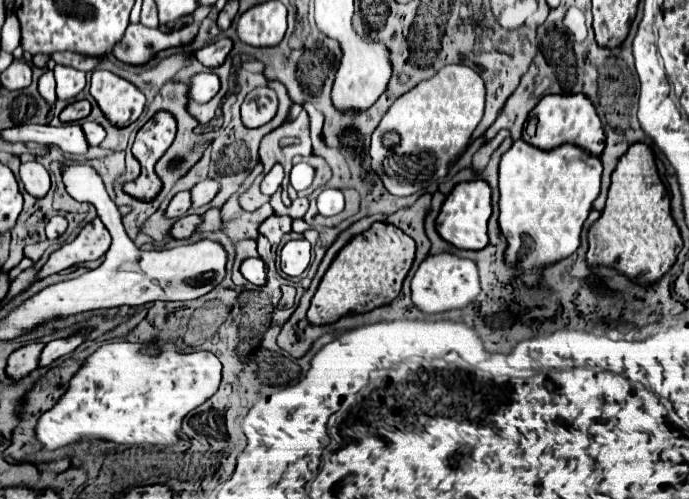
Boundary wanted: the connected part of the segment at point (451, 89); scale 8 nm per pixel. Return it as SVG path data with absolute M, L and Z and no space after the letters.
M461 64L441 68L441 72L437 72L433 78L419 82L415 88L397 98L393 106L387 110L387 114L383 116L371 138L369 148L371 168L381 176L385 188L395 196L409 196L419 190L425 190L429 180L433 182L445 178L449 166L465 152L465 148L471 142L471 134L483 116L483 108L485 108L485 84L481 76L477 76L477 72Z

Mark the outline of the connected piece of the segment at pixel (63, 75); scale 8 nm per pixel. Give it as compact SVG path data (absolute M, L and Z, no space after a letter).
M55 66L55 80L57 80L57 98L59 100L73 100L85 88L85 72L69 68L69 66Z

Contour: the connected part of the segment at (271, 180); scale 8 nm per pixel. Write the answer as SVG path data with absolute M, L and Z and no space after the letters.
M275 164L275 166L263 176L263 180L261 180L261 192L263 192L263 194L269 194L269 196L275 194L275 190L281 186L283 178L285 178L283 166L281 166L281 164Z

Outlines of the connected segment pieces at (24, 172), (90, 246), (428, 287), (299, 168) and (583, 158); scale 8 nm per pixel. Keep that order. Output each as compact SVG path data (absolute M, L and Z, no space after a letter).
M25 162L21 164L21 172L19 172L25 190L35 196L35 198L43 198L49 188L51 188L51 180L49 180L49 172L39 164L39 162Z
M97 216L93 222L87 222L79 236L71 242L71 244L63 244L59 250L55 250L47 264L41 268L39 278L51 276L55 272L61 272L69 266L87 262L87 260L97 260L99 256L103 256L111 246L111 236L109 230L105 228L105 224L101 224L101 218Z
M445 252L427 256L411 280L411 300L425 314L447 312L453 308L465 308L479 296L479 292L481 292L481 286L479 286L477 264L473 260L459 258L459 256L445 254Z
M299 162L299 164L295 164L293 168L291 168L291 186L295 188L295 190L305 190L305 188L309 188L311 186L311 180L313 180L313 168L309 166L309 164L305 164L305 162Z
M525 140L513 142L513 146L501 156L499 162L499 226L507 238L505 264L525 272L525 284L537 280L537 268L545 264L555 264L557 260L567 258L579 248L579 234L583 222L589 216L593 200L599 196L601 186L601 160L597 156L585 154L573 144L565 144L553 150L539 150Z

